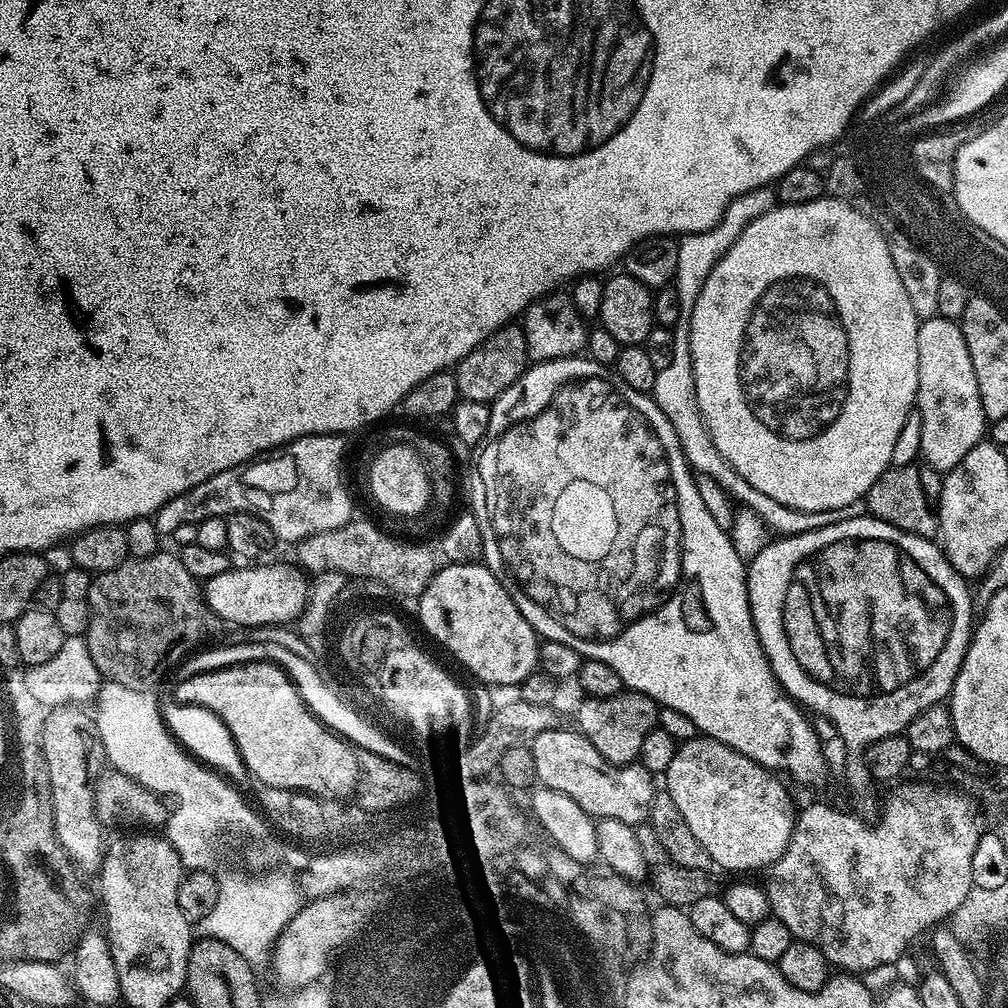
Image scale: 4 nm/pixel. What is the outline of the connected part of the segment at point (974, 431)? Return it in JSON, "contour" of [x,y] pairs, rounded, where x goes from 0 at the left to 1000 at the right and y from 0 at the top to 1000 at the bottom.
{"contour":[[[927,313],[913,318],[911,327],[911,387],[909,405],[915,415],[915,442],[913,452],[931,469],[938,469],[950,462],[968,440],[978,433],[978,418],[974,407],[974,395],[970,391],[970,375],[966,375],[966,359],[962,359],[962,347],[958,347],[958,335],[951,320]]]}

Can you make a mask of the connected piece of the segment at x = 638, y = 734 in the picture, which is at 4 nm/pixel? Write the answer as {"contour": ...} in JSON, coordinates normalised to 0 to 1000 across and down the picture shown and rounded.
{"contour":[[[620,685],[605,692],[583,690],[571,702],[571,718],[575,729],[579,730],[606,758],[626,758],[637,744],[641,728],[653,718],[653,699],[641,688]]]}

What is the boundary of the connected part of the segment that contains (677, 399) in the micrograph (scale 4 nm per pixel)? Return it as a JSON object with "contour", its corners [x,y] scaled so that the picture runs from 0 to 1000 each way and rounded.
{"contour":[[[765,186],[749,187],[724,199],[716,216],[712,216],[712,220],[708,224],[704,224],[704,228],[685,230],[674,235],[673,268],[669,285],[675,301],[675,314],[671,321],[666,322],[669,331],[669,355],[665,355],[665,363],[661,363],[661,367],[651,370],[649,387],[645,392],[647,398],[653,403],[653,407],[657,407],[657,411],[661,411],[661,419],[665,419],[688,469],[707,475],[731,501],[746,507],[759,520],[763,529],[777,534],[800,530],[804,526],[818,524],[836,516],[862,511],[860,495],[848,496],[843,498],[843,502],[835,502],[831,506],[801,508],[800,506],[788,506],[784,502],[776,502],[776,498],[768,498],[768,494],[756,490],[756,486],[748,486],[748,482],[744,482],[744,478],[740,478],[740,474],[736,474],[736,470],[729,468],[724,462],[724,458],[720,458],[720,454],[716,454],[716,450],[712,450],[712,442],[708,442],[708,438],[704,435],[704,427],[700,423],[700,419],[696,415],[696,407],[692,403],[692,391],[688,383],[687,348],[685,347],[685,323],[688,312],[688,300],[692,300],[692,292],[696,292],[696,284],[700,280],[700,276],[704,276],[704,268],[708,268],[708,264],[720,252],[720,248],[724,248],[724,244],[728,244],[728,240],[732,240],[736,228],[740,228],[740,224],[744,224],[744,220],[748,220],[748,216],[760,212],[765,206],[771,205],[771,202],[769,189]]]}

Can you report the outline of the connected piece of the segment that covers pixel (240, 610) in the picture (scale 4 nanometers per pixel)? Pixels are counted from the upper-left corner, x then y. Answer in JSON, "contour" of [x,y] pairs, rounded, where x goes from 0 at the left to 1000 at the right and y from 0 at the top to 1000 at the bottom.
{"contour":[[[266,558],[238,562],[242,563],[231,562],[224,569],[216,569],[216,573],[201,576],[200,590],[207,608],[211,612],[219,611],[226,621],[285,620],[293,616],[306,597],[307,572],[302,572],[290,560],[262,559]]]}

